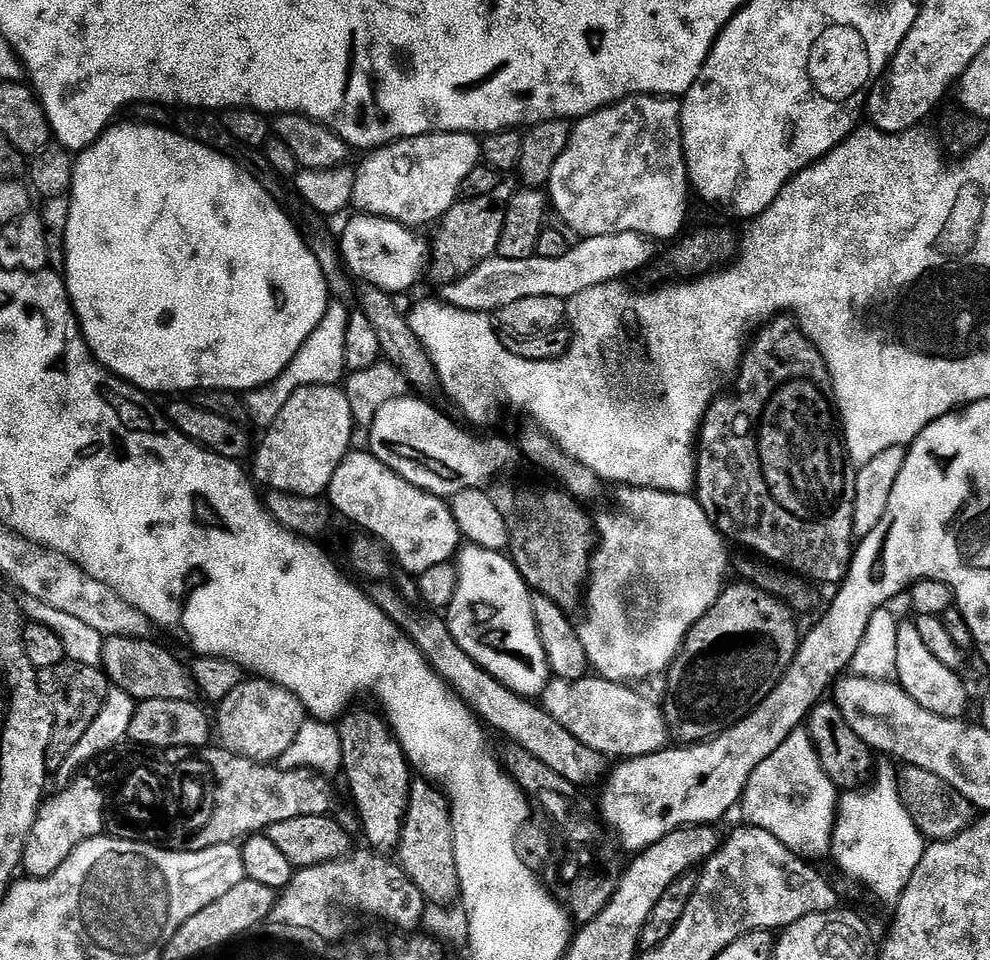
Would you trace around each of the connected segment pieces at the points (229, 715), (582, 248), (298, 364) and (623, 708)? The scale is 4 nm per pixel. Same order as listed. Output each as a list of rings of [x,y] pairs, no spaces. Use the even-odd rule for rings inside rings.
[[[248,678],[243,684],[239,684],[226,699],[219,701],[220,708],[214,712],[214,732],[219,743],[227,751],[233,752],[236,756],[245,756],[247,760],[256,760],[259,764],[279,761],[282,754],[290,747],[290,742],[302,730],[306,719],[306,709],[302,701],[290,690],[286,690],[281,684],[273,684],[267,678]]]
[[[633,232],[586,236],[576,243],[569,247],[566,254],[562,254],[562,258],[542,258],[535,254],[526,258],[502,258],[497,254],[490,260],[482,261],[462,278],[443,285],[442,300],[445,304],[467,312],[485,314],[495,313],[510,302],[518,302],[518,298],[553,296],[567,301],[569,297],[586,290],[587,287],[611,285],[619,276],[646,267],[657,248],[649,237],[639,236]]]
[[[334,300],[329,303],[327,313],[323,316],[322,322],[311,332],[307,342],[296,352],[296,356],[285,368],[279,379],[271,385],[263,388],[252,389],[245,399],[246,410],[253,415],[253,422],[260,427],[260,430],[268,429],[274,422],[274,418],[282,410],[282,406],[289,401],[297,390],[306,385],[330,384],[337,385],[345,375],[345,346],[348,337],[348,322],[350,312],[347,312],[343,301]]]
[[[595,674],[583,676],[581,680],[552,678],[543,690],[542,707],[554,722],[561,723],[580,743],[605,758],[631,758],[663,752],[670,744],[668,724],[663,714],[632,688],[635,687],[615,684],[613,680],[603,680]]]

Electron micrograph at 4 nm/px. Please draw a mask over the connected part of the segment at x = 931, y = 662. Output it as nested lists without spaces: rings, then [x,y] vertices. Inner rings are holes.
[[[901,623],[896,629],[896,674],[895,679],[900,687],[926,710],[939,716],[961,719],[965,715],[964,707],[968,704],[968,692],[960,681],[959,671],[946,666],[934,658],[930,646],[922,642],[922,634],[916,629],[915,623]]]

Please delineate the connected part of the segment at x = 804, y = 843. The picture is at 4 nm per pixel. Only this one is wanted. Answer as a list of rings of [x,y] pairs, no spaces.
[[[797,730],[790,733],[786,742],[782,742],[782,746],[778,746],[778,750],[774,750],[774,754],[766,758],[766,762],[756,767],[754,774],[750,774],[748,789],[744,791],[742,809],[744,808],[745,814],[748,815],[747,823],[751,827],[774,834],[778,842],[782,842],[801,858],[816,858],[812,856],[827,853],[832,847],[837,803],[838,789],[826,774],[826,770],[822,770],[822,762],[818,758],[815,746],[812,745],[811,736],[807,731]]]

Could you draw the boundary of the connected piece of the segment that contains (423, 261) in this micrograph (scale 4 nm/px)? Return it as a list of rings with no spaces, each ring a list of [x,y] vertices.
[[[356,214],[344,228],[342,259],[347,271],[353,277],[361,276],[364,284],[373,284],[383,292],[399,294],[414,287],[416,279],[423,272],[425,275],[430,260],[430,244],[412,232],[415,231],[409,225],[390,218]]]

